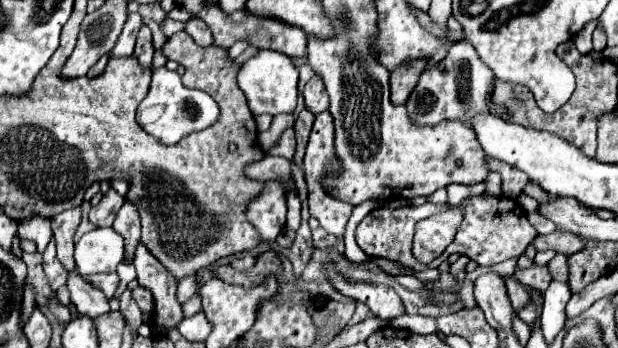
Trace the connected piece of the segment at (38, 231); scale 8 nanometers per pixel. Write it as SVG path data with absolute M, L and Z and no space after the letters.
M30 217L28 221L24 219L18 223L18 235L24 239L32 239L38 245L38 253L44 253L48 241L52 239L52 229L50 229L50 219L46 217Z

